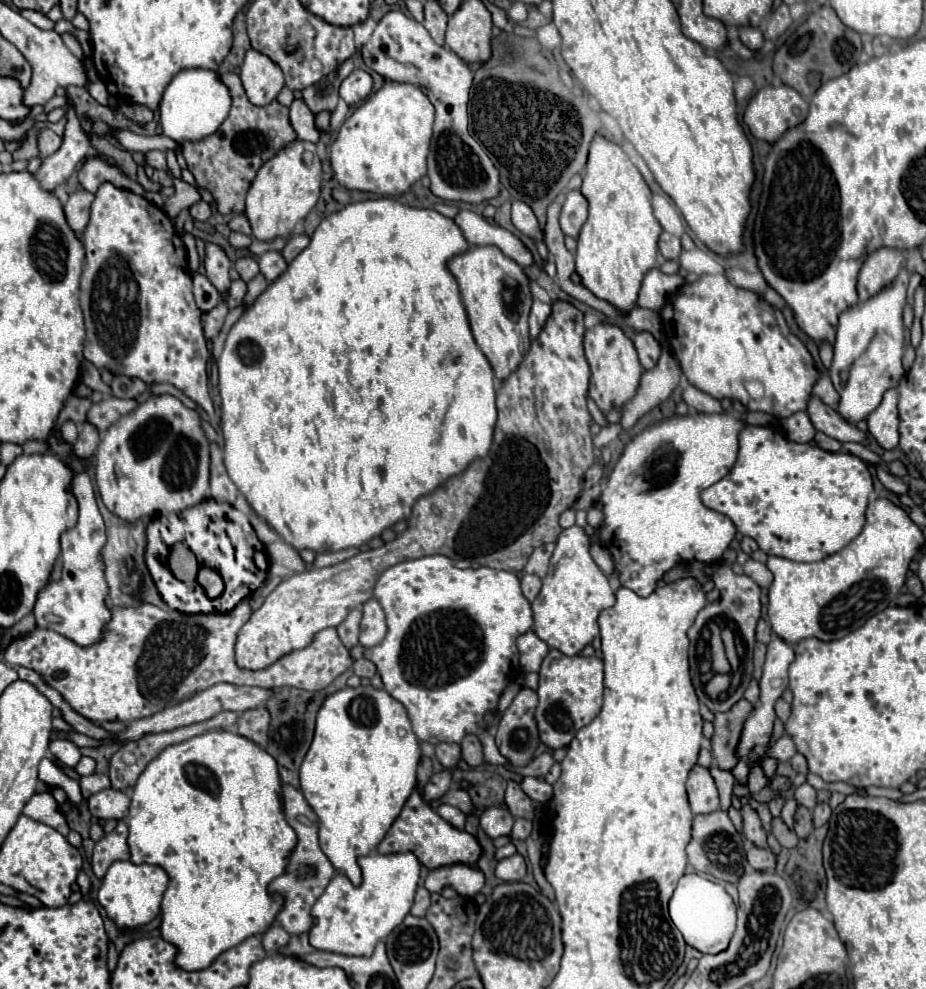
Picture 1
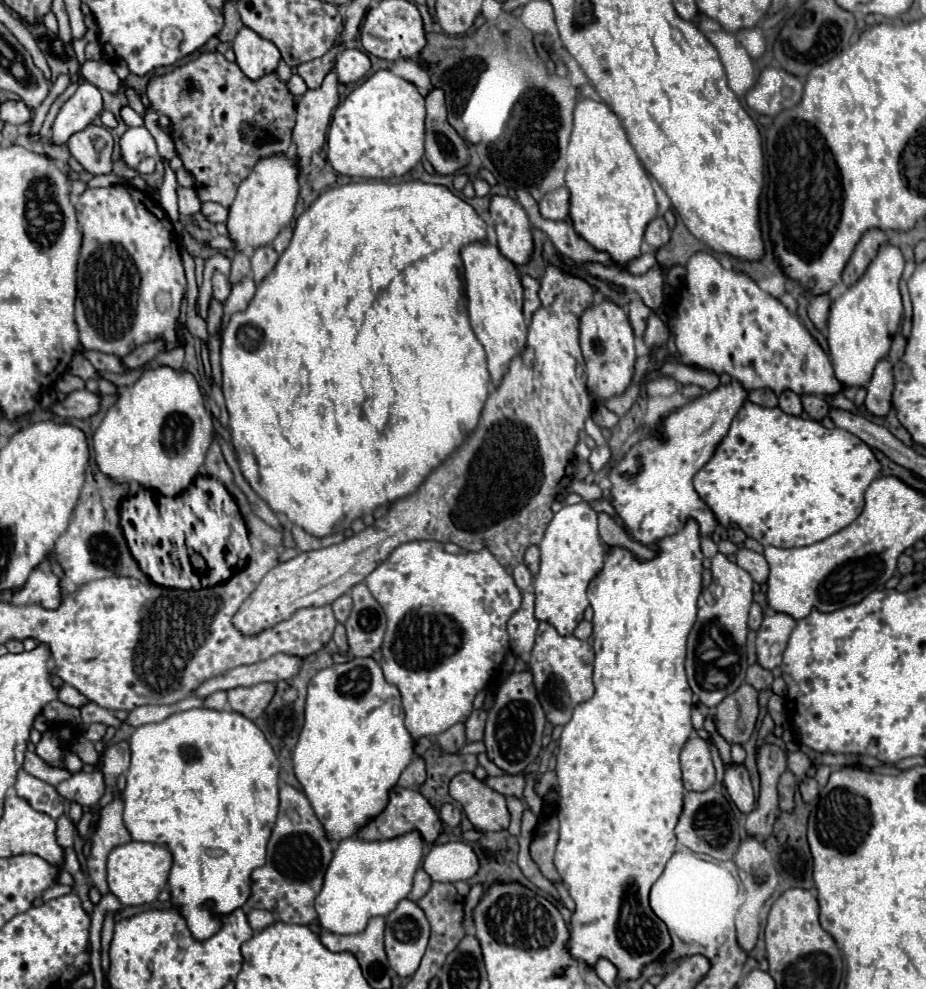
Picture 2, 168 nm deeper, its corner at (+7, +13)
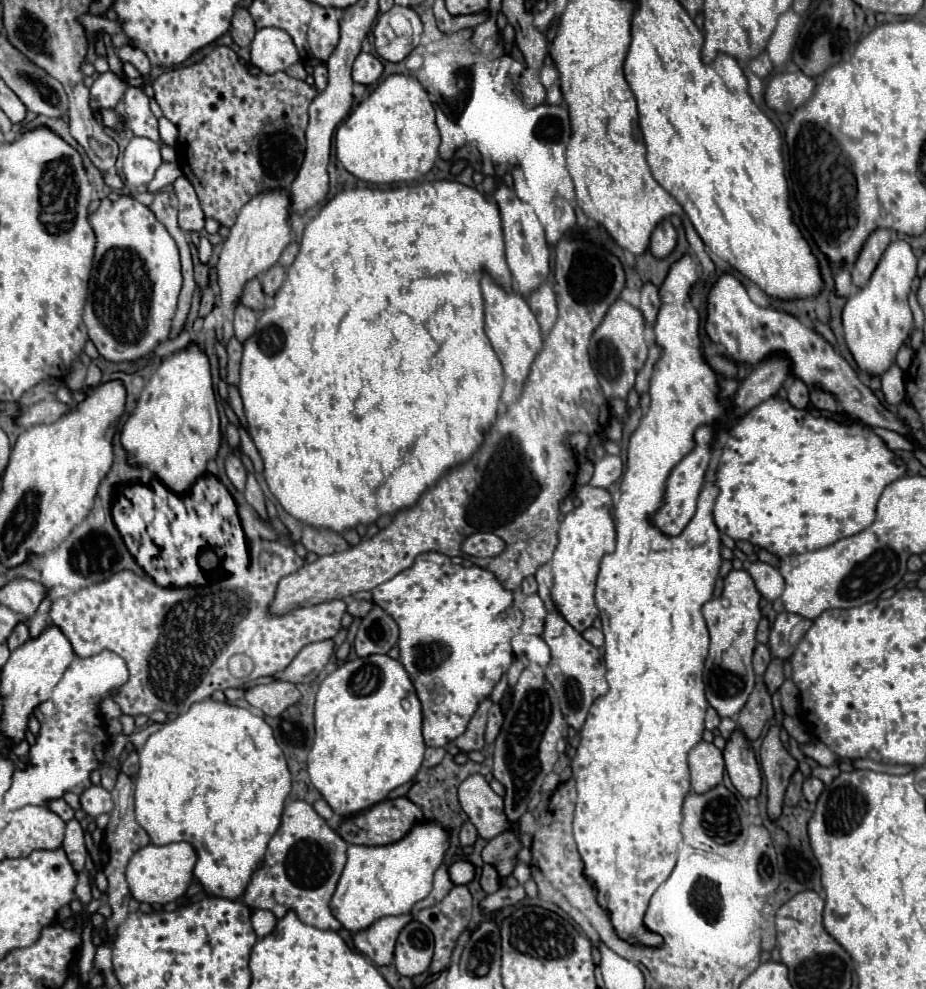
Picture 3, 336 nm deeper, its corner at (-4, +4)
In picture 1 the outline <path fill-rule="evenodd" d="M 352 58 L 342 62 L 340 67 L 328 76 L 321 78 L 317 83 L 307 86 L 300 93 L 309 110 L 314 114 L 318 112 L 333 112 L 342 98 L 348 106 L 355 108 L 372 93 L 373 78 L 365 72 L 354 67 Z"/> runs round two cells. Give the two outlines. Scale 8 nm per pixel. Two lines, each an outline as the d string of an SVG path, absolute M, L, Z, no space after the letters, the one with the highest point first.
M352 58L342 62L340 67L328 76L321 78L317 83L307 86L300 93L301 99L305 101L309 110L314 114L318 112L333 112L339 101L339 87L347 75L354 69Z
M359 68L353 69L339 87L339 95L348 106L355 108L372 93L373 78Z

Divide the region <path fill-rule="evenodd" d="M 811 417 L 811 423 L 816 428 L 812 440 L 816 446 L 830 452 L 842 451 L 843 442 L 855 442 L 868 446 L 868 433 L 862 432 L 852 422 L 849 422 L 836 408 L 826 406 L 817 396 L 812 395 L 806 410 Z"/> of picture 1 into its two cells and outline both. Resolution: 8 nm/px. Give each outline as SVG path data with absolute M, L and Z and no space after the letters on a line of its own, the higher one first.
M812 395L806 410L811 417L811 423L816 431L823 432L838 442L855 442L868 446L868 433L862 432L852 422L849 422L836 408L826 406L817 396Z
M820 431L815 432L815 437L813 438L812 443L814 443L816 446L819 446L819 448L823 448L823 450L830 452L842 451L842 443Z

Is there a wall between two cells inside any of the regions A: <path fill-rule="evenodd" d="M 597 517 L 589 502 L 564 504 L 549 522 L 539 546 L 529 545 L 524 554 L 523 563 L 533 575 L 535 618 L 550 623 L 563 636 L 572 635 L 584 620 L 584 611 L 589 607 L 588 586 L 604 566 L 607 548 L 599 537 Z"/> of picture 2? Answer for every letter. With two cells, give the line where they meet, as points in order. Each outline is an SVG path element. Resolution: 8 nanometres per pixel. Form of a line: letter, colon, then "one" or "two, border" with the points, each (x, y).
A: two, border (539, 546), (539, 565), (535, 576)

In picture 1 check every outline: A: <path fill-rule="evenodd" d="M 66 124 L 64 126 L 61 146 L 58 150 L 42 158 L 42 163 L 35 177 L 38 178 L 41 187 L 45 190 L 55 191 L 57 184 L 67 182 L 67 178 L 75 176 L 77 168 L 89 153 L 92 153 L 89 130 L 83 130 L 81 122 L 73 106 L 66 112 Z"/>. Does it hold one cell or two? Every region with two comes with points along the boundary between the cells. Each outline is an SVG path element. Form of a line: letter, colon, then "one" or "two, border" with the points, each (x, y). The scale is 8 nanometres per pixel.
A: one

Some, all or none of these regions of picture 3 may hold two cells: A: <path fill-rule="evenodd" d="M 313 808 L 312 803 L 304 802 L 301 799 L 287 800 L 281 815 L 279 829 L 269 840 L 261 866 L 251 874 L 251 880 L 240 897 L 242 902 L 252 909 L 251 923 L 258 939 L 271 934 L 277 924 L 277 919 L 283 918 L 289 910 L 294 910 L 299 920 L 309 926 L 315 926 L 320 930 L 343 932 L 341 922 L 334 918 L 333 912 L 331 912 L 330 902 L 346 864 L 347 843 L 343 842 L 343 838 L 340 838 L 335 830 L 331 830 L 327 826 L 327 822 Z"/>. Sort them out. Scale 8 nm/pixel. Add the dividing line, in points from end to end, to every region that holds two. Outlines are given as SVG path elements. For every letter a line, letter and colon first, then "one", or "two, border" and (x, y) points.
A: two, border (252, 909), (268, 909), (278, 918)

